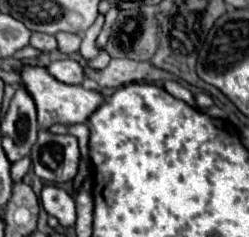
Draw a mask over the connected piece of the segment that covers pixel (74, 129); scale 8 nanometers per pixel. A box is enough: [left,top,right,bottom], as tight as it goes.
[68,123,88,159]

